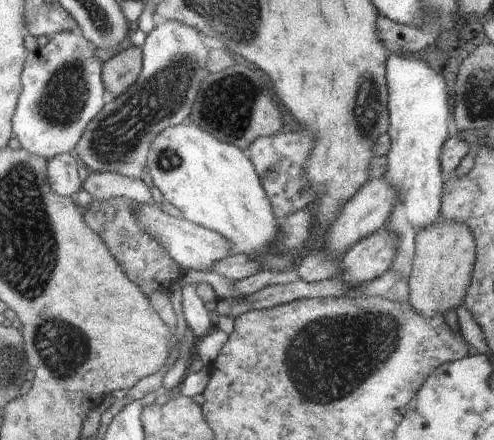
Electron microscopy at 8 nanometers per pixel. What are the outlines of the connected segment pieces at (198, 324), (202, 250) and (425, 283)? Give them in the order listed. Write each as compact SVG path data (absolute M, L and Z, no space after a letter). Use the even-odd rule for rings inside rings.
M198 283L181 287L184 320L196 339L200 339L215 329L215 321L210 316L210 307L200 300L196 287Z
M139 204L138 218L145 224L145 229L154 235L159 243L164 243L168 254L183 270L210 272L213 264L232 255L231 244L217 232L212 232L203 226L186 219L175 218L162 212L152 204Z
M441 216L435 225L421 229L415 236L415 253L409 276L409 303L422 316L444 315L463 304L472 280L476 245L470 229L464 223L444 221Z

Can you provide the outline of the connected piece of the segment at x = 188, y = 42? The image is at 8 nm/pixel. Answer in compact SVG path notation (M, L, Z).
M178 20L160 22L147 34L141 46L144 66L140 78L124 94L105 104L74 148L73 154L90 172L117 172L140 178L144 169L148 171L150 146L160 132L188 119L198 88L209 75L206 62L210 51L202 42L204 38L206 35L200 30Z

